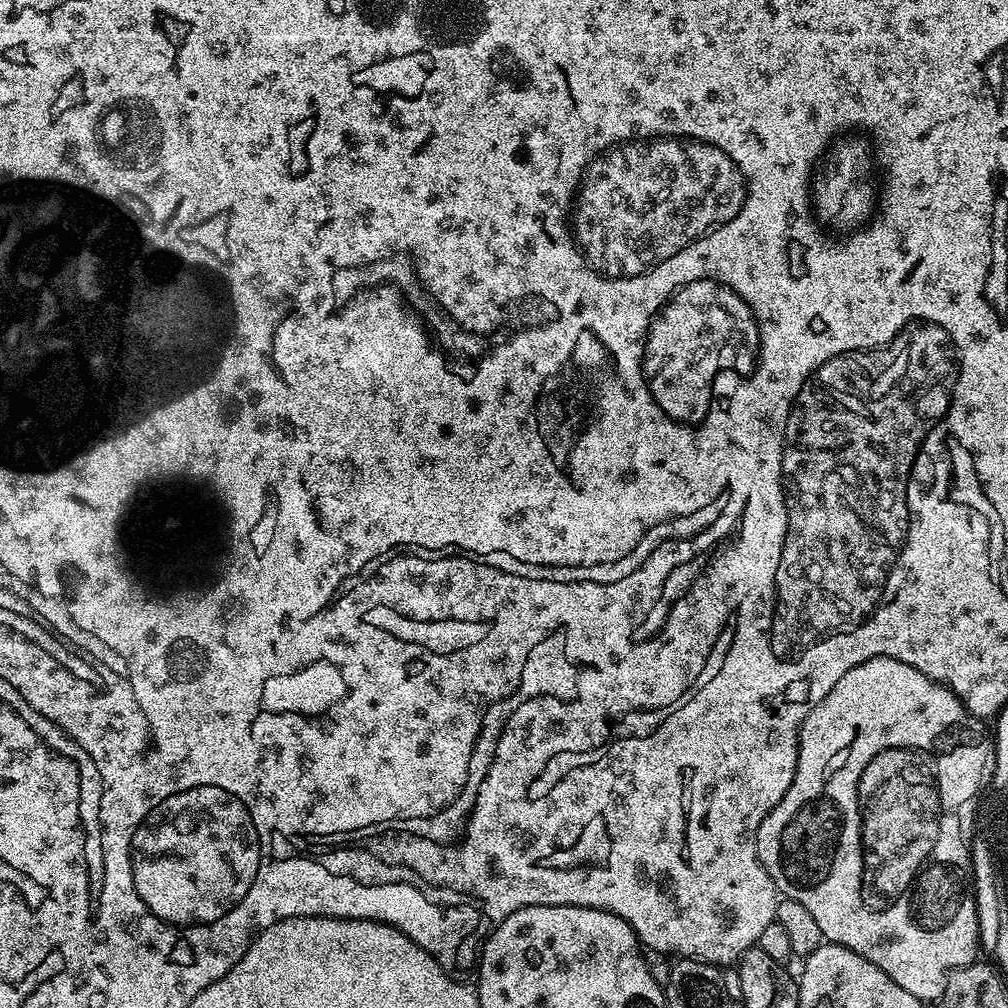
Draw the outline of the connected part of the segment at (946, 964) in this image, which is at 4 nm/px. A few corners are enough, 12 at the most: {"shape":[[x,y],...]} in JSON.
{"shape":[[889,656],[756,832],[827,943],[935,1002],[977,959],[994,736]]}

